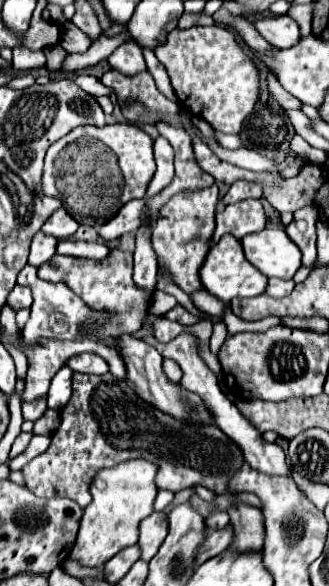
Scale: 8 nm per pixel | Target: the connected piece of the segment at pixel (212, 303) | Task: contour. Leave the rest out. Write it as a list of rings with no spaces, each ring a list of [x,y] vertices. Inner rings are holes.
[[[199,290],[197,294],[191,294],[191,300],[193,300],[193,304],[195,304],[201,312],[211,314],[211,316],[219,316],[219,318],[223,318],[225,308],[229,306],[229,304],[225,304],[225,302],[219,302],[219,298],[215,298],[213,294],[209,294],[207,290]]]

